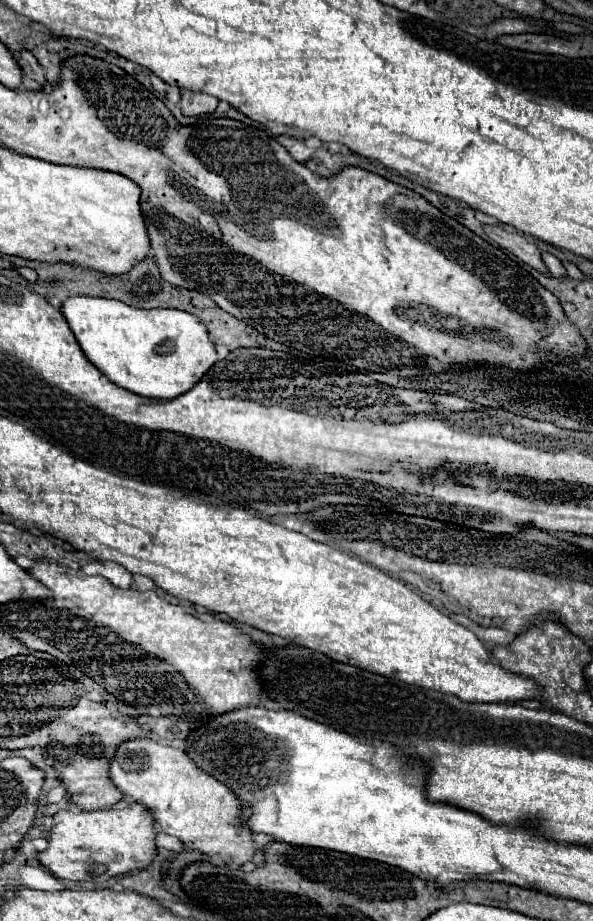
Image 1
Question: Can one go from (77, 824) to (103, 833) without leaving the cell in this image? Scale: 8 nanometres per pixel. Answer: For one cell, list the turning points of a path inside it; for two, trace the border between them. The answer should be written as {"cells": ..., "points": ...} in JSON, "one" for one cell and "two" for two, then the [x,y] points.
{"cells":"one","points":[[77,838]]}

